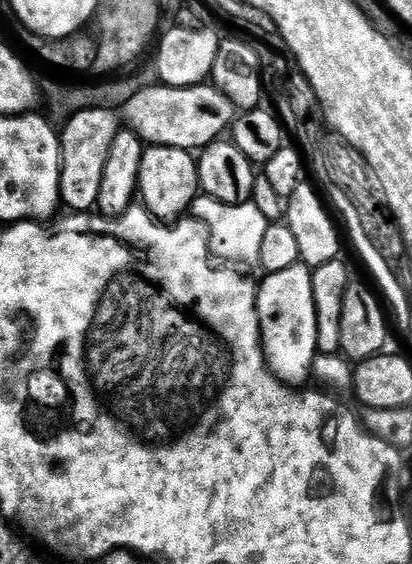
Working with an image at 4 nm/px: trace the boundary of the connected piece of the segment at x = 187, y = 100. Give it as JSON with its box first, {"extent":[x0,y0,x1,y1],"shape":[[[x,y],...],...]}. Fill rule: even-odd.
{"extent":[125,82,235,150],"shape":[[[157,82],[139,90],[139,94],[129,100],[127,108],[130,112],[125,120],[130,129],[140,129],[145,120],[143,136],[146,141],[190,150],[204,150],[209,144],[220,141],[230,131],[235,119],[233,103],[209,82],[193,88],[173,88]]]}

